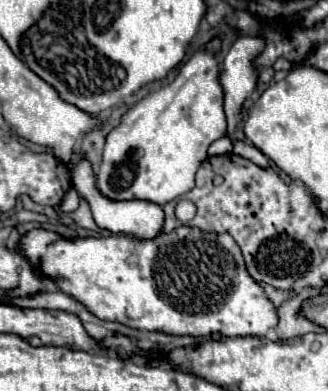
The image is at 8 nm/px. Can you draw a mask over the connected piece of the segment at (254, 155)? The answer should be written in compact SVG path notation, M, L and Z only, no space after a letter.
M233 141L233 151L235 151L237 155L253 161L253 163L259 165L259 167L267 167L267 165L269 165L269 159L267 159L253 143L249 143L249 141Z

